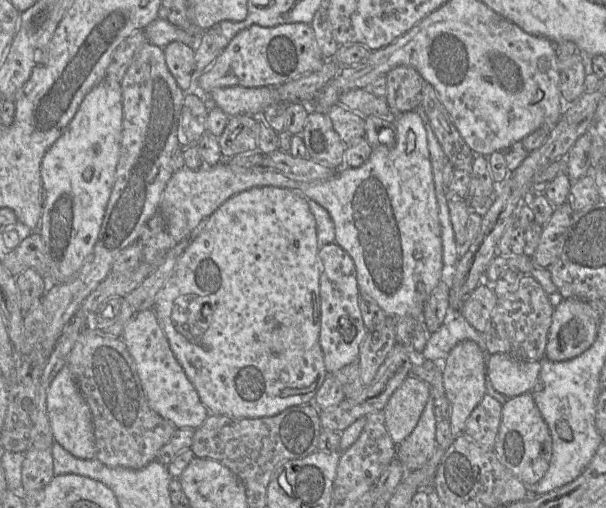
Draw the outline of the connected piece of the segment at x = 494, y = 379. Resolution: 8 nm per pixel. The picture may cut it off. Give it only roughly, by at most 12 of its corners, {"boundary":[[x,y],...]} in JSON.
{"boundary":[[487,357],[487,378],[507,398],[530,393],[539,361]]}

